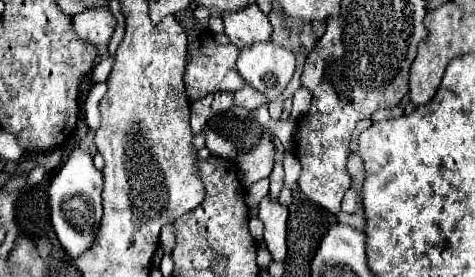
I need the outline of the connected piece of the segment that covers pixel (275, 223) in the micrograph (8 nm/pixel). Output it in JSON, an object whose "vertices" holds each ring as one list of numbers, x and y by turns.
{"vertices":[[268,196,260,202,258,218,264,222,264,242,272,254,272,260,286,258,286,220,288,210,280,206,280,202,270,200]]}

